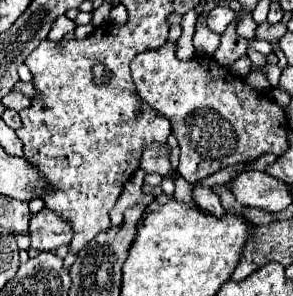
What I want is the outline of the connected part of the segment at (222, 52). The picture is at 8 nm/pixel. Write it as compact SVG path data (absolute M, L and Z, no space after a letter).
M237 20L231 22L231 26L221 34L221 44L219 48L215 50L213 58L217 58L217 62L221 62L223 66L231 66L235 60L247 56L247 50L249 50L249 40L247 38L241 38L237 34Z

